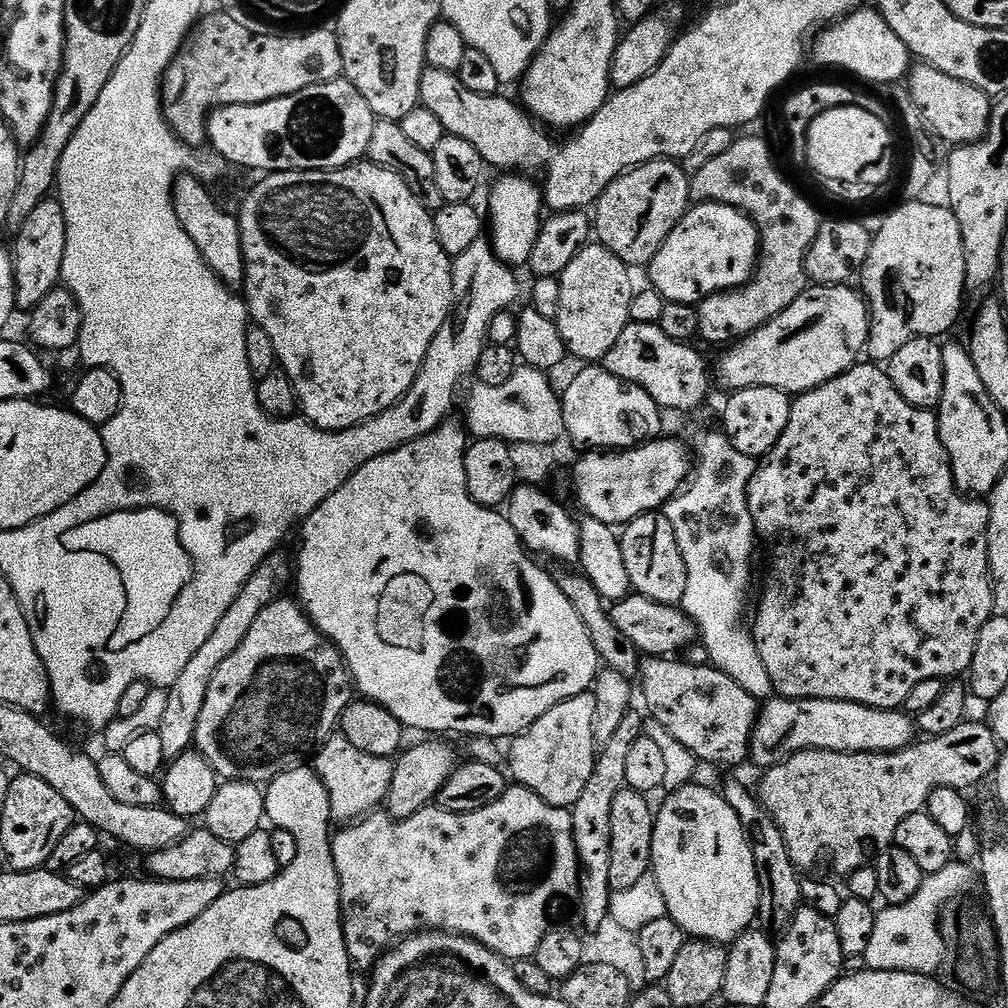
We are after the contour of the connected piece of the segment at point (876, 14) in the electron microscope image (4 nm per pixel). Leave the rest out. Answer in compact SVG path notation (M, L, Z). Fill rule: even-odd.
M861 6L845 16L843 20L827 25L815 40L818 63L829 64L832 68L845 68L846 71L853 72L854 75L861 76L872 84L892 84L895 80L903 81L910 71L908 47L902 42L902 38L898 38L898 34L894 34L894 30L890 30L890 26L884 21L884 15L872 6L869 8Z

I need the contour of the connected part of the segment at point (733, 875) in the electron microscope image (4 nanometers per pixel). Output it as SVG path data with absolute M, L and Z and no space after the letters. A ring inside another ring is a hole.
M693 782L682 786L676 792L667 793L663 798L664 805L658 808L655 813L656 825L654 826L654 846L652 847L652 870L651 873L656 877L658 887L662 890L665 899L667 915L684 931L685 937L698 940L712 941L723 946L731 945L732 941L737 940L743 932L749 931L753 927L760 910L760 887L758 886L758 874L754 866L754 854L750 854L750 846L746 834L742 830L742 822L738 822L738 814L730 810L730 806L724 801L723 795L712 788L707 788L701 782Z

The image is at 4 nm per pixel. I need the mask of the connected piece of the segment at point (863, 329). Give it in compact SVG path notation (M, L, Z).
M809 287L778 318L735 341L714 364L715 379L717 376L729 393L741 388L773 388L789 394L809 392L838 378L865 355L869 323L868 301L855 287Z

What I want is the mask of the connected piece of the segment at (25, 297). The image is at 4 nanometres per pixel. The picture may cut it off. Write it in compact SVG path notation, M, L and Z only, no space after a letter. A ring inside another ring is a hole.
M49 198L34 206L30 218L26 218L26 223L22 225L22 234L14 237L14 244L12 265L16 275L16 307L31 310L62 280L62 262L66 254L66 214L59 199Z

